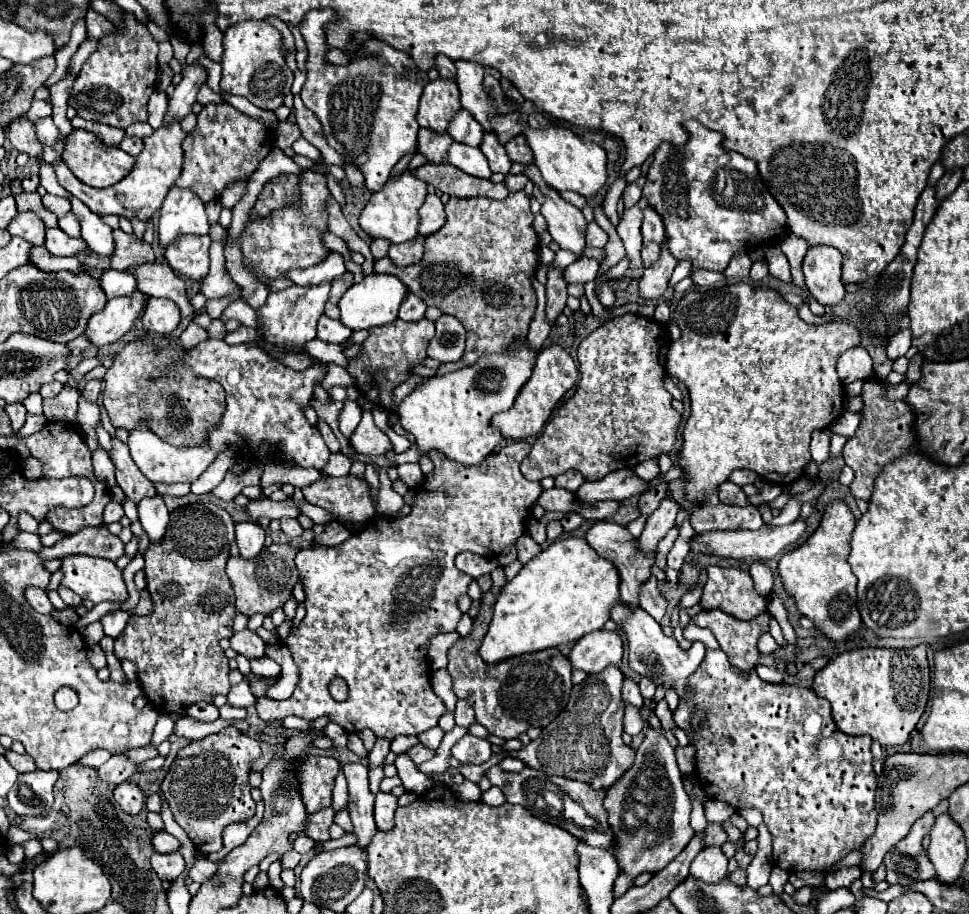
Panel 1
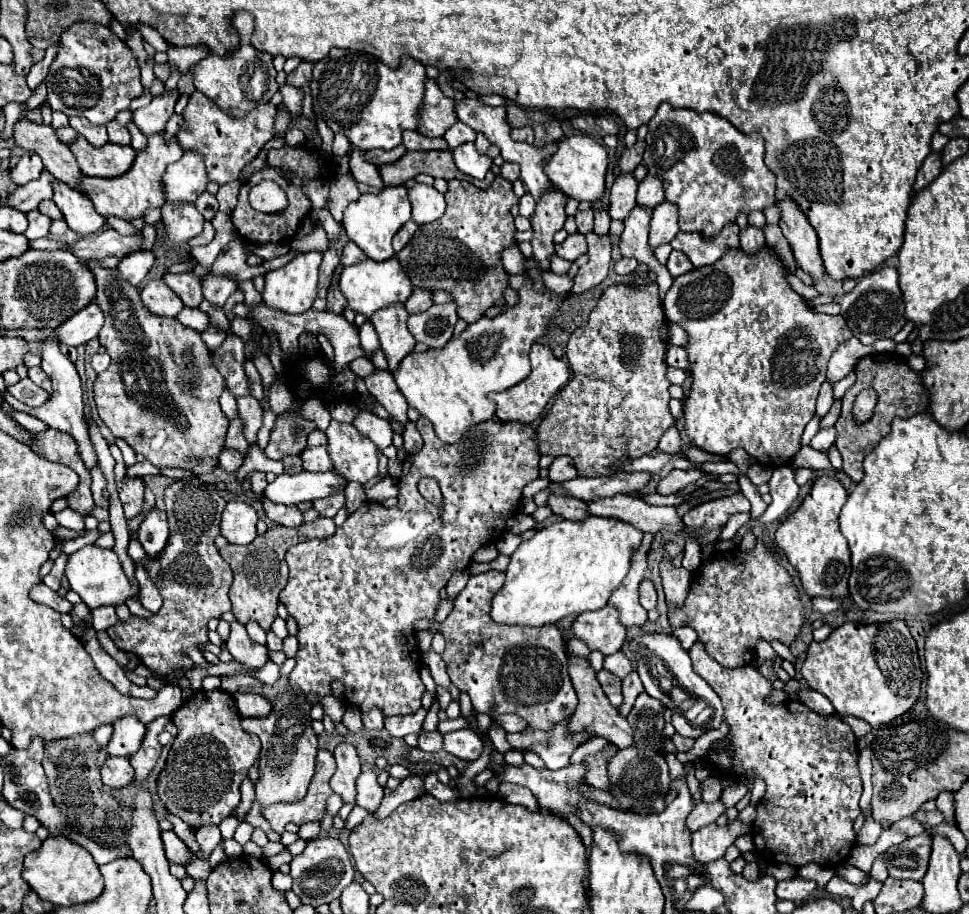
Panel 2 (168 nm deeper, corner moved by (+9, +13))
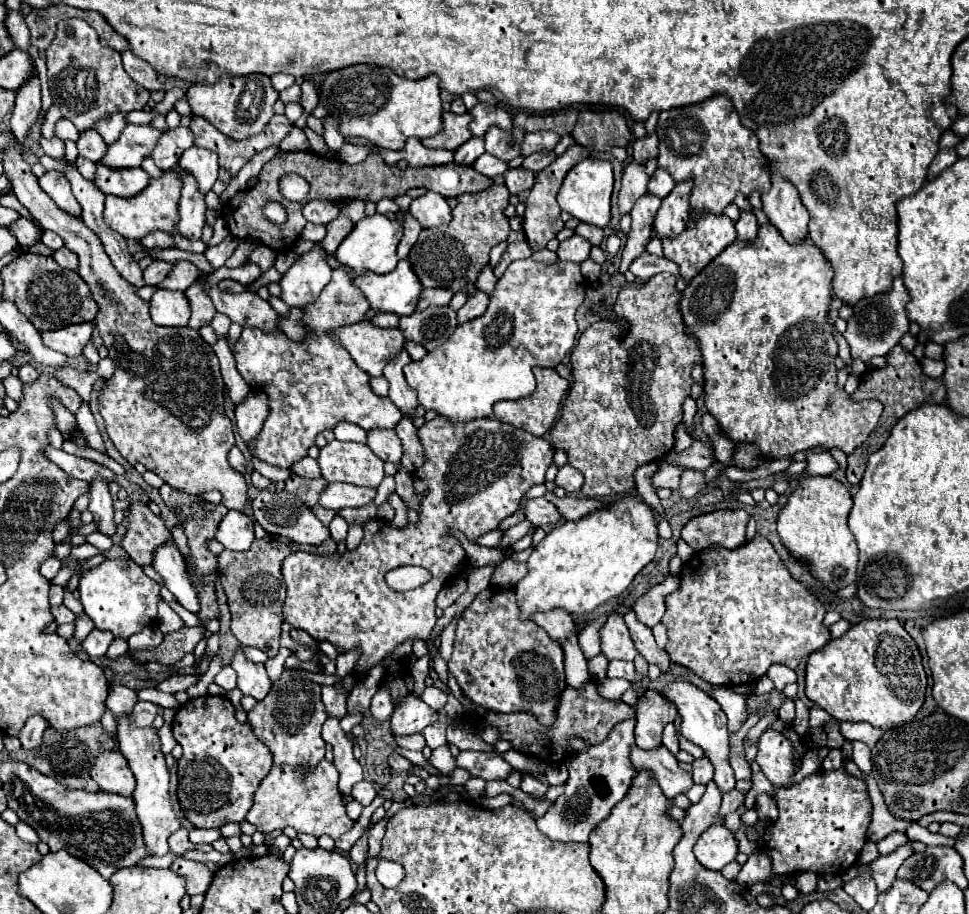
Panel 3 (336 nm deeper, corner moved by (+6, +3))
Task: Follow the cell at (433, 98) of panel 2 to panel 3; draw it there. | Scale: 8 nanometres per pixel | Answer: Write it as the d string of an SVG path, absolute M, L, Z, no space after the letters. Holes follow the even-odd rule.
M444 114L444 130L438 132L436 136L432 138L424 138L422 144L428 146L428 148L444 148L444 150L456 150L460 148L468 138L472 138L472 132L470 132L470 124L472 122L472 114Z

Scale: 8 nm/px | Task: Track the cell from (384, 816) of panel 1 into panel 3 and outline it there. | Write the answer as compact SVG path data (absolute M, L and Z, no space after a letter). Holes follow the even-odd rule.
M362 780L362 782L358 782L354 788L352 788L352 798L356 800L356 802L360 802L362 806L370 806L370 802L376 798L376 788L370 784L370 782L366 782L366 780Z

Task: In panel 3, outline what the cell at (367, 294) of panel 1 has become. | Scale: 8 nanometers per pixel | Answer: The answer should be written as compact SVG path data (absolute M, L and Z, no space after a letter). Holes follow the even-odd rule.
M400 260L388 274L368 272L366 276L352 280L364 292L374 310L394 312L398 316L412 314L418 304L418 294L422 292L420 280L416 280L408 260Z

